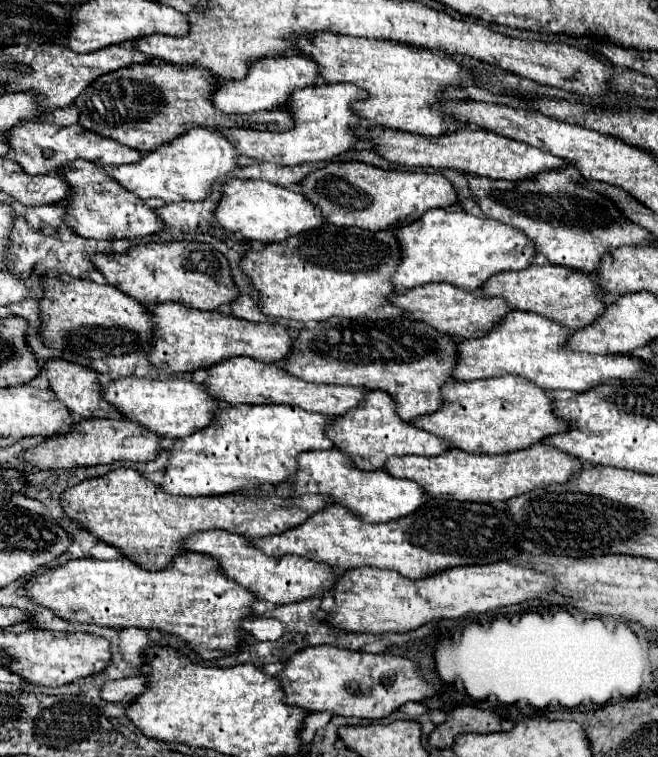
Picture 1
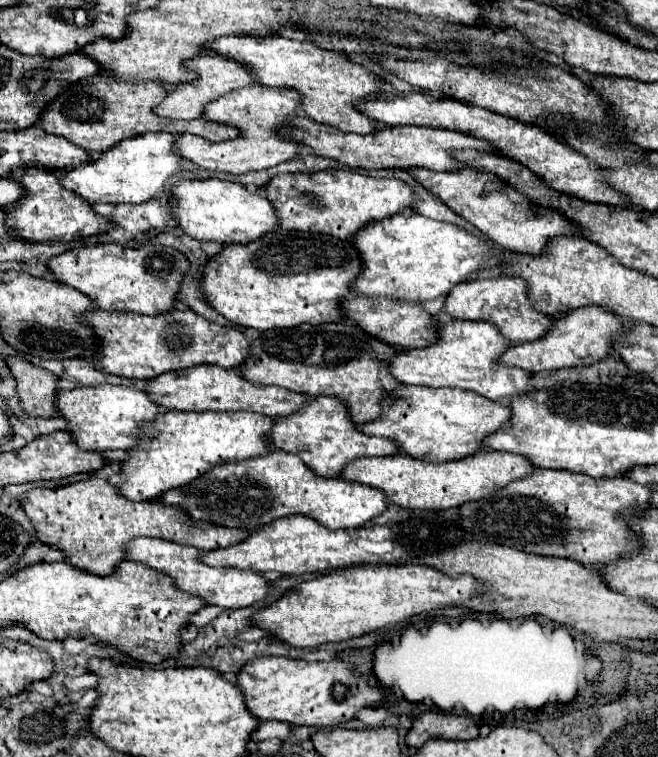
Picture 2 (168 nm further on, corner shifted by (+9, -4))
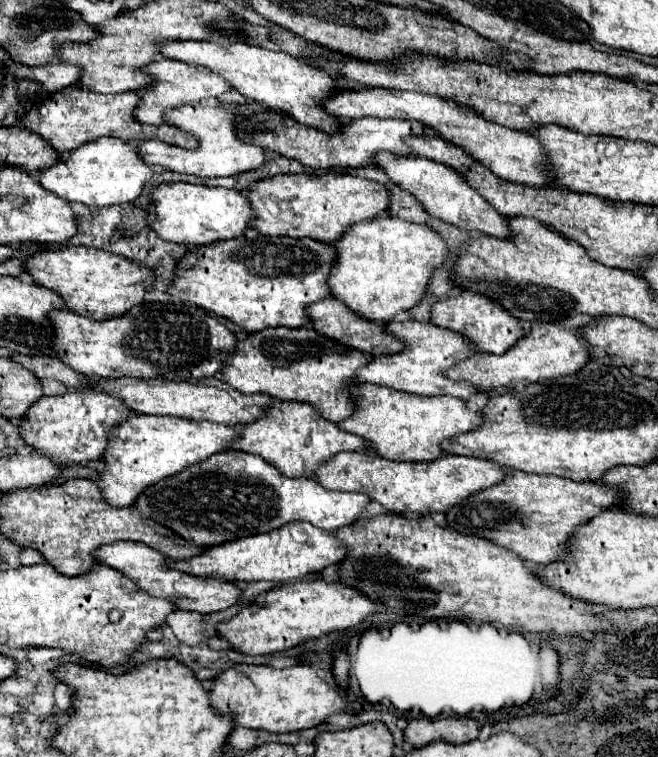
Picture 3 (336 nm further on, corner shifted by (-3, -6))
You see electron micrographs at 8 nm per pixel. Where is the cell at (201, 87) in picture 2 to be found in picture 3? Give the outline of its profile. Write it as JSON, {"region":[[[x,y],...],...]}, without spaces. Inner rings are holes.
{"region":[[[156,58],[152,64],[148,64],[148,74],[152,74],[158,82],[144,90],[140,108],[136,108],[136,118],[140,118],[144,124],[164,124],[164,112],[170,108],[178,108],[190,102],[202,102],[208,98],[220,98],[224,92],[232,90],[232,86],[216,72],[204,66],[190,66],[182,64],[178,60],[170,58]]]}

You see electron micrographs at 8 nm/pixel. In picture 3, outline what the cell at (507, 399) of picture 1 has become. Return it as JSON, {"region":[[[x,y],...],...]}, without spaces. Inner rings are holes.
{"region":[[[360,384],[352,390],[352,394],[358,404],[356,416],[342,420],[340,428],[364,436],[374,444],[376,454],[390,460],[432,462],[444,456],[444,440],[452,440],[454,436],[460,436],[484,424],[480,410],[472,412],[464,400],[452,396],[416,396],[378,384]]]}

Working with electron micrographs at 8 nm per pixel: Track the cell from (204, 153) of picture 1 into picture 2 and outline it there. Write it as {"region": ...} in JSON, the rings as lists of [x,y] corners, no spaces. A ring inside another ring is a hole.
{"region":[[[166,132],[140,134],[136,138],[128,138],[116,144],[114,148],[108,148],[108,152],[102,152],[88,164],[62,172],[58,178],[66,190],[80,194],[90,204],[94,202],[142,204],[148,202],[150,198],[158,198],[158,194],[164,188],[164,182],[180,170],[178,164],[182,162],[182,158],[172,152],[172,146],[174,146],[172,134]]]}

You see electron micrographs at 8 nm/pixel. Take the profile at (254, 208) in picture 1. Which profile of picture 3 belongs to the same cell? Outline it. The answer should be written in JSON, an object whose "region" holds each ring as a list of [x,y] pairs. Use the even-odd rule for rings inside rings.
{"region":[[[160,184],[152,194],[152,204],[148,206],[148,226],[158,232],[162,240],[178,242],[186,246],[206,246],[220,240],[240,238],[248,228],[252,228],[254,222],[254,210],[246,194],[234,190],[234,188],[214,188],[214,186],[198,186],[198,184]]]}

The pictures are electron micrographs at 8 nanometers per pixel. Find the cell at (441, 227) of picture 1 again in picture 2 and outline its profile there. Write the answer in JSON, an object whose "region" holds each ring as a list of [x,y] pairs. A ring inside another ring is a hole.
{"region":[[[412,210],[364,226],[364,230],[352,238],[352,244],[360,250],[360,262],[364,262],[364,266],[350,290],[364,296],[408,302],[426,302],[448,294],[452,286],[482,270],[490,254],[490,248],[464,228],[424,218]]]}

